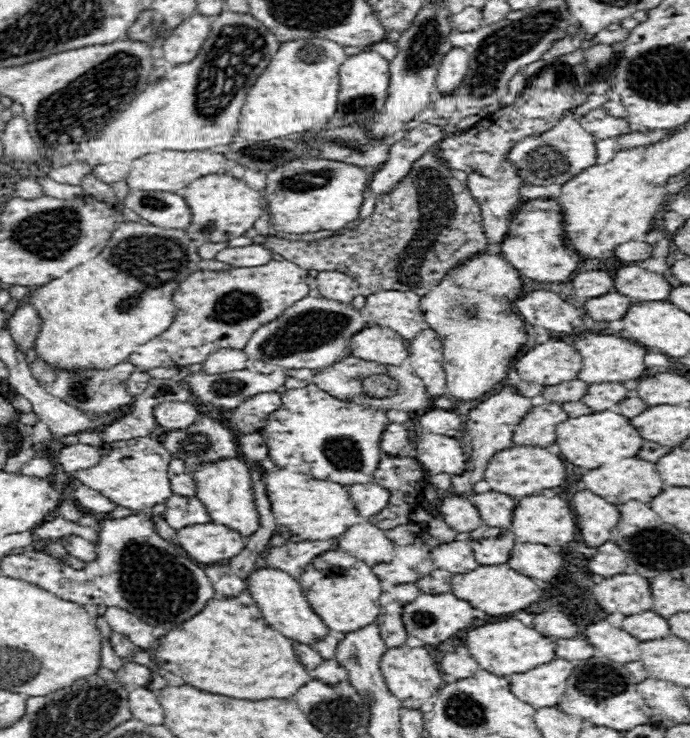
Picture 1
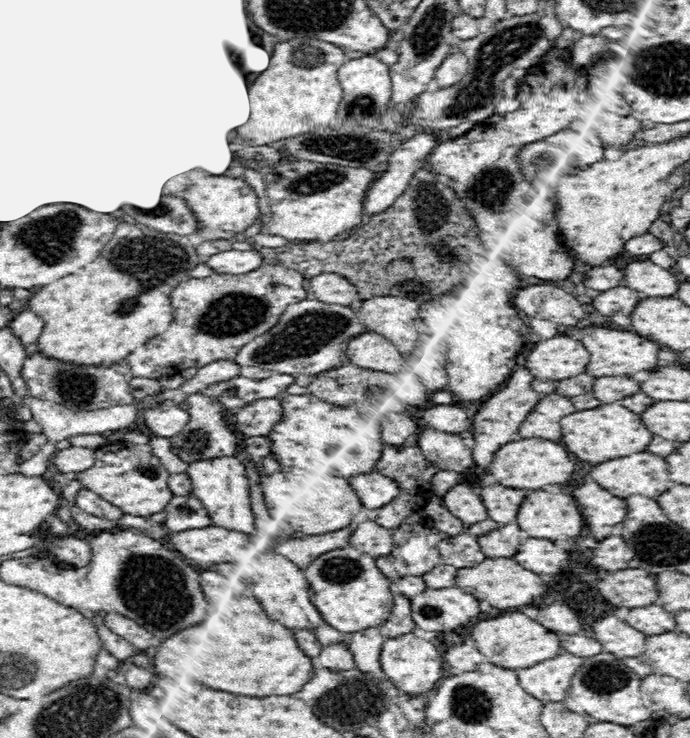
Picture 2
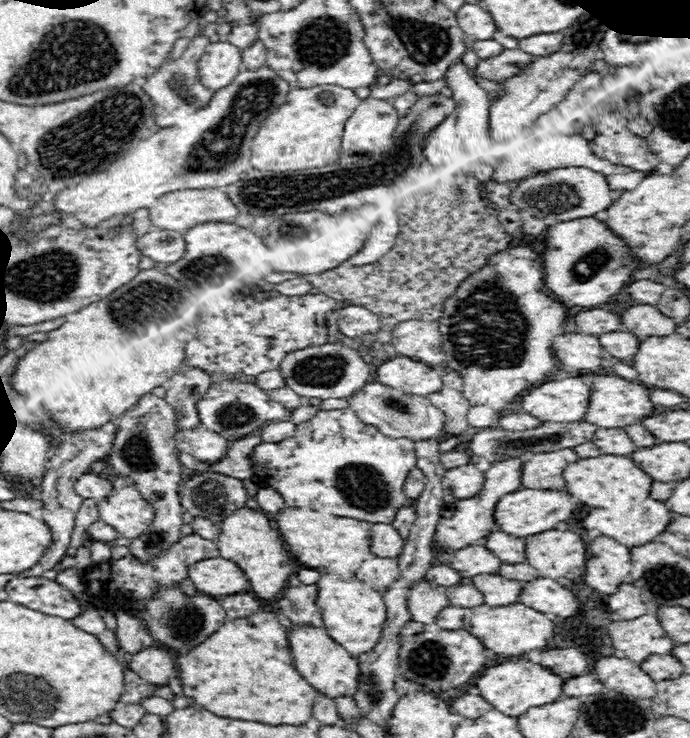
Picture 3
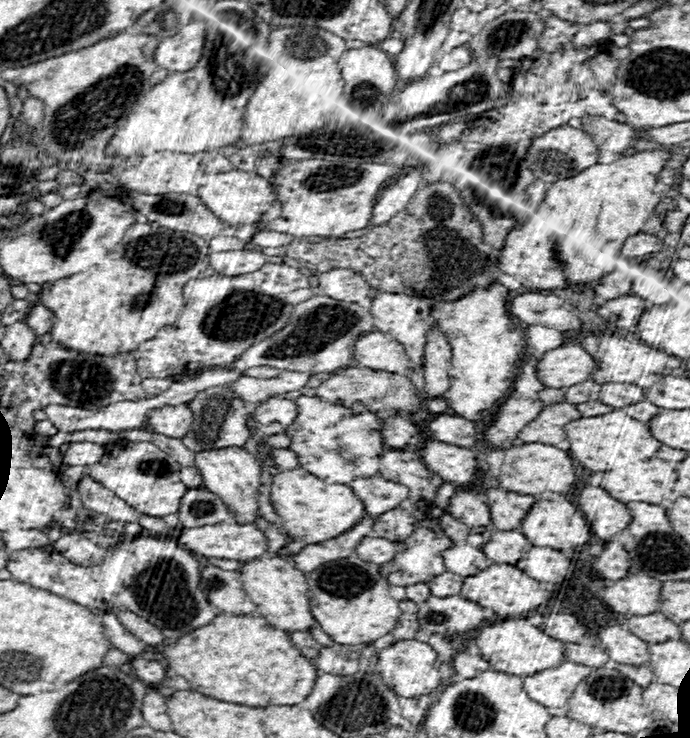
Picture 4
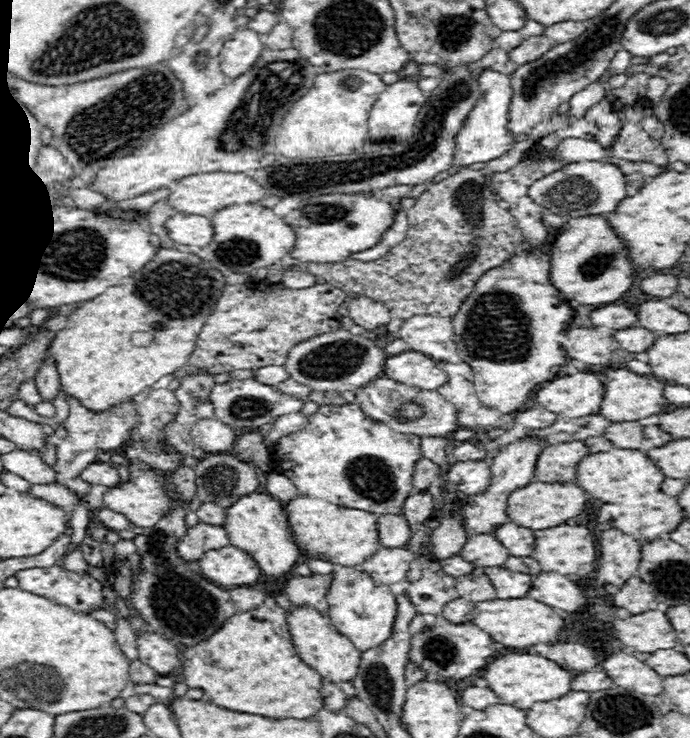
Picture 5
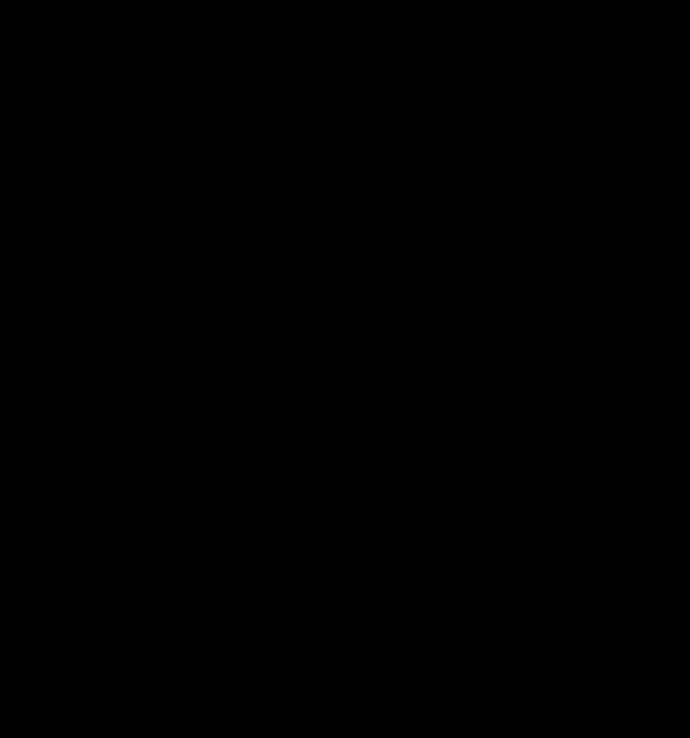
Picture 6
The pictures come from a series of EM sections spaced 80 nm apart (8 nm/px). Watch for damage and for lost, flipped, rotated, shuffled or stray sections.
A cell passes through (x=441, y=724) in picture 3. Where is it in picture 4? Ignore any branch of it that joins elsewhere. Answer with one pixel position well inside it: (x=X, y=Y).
(x=411, y=668)

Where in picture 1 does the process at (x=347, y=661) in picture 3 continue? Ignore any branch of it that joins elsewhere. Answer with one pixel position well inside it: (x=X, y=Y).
(x=280, y=597)

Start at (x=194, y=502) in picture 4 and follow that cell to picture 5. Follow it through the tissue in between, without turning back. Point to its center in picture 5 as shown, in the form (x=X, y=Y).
(x=204, y=537)

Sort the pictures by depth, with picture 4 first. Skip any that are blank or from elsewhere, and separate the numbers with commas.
4, 2, 1, 5, 3

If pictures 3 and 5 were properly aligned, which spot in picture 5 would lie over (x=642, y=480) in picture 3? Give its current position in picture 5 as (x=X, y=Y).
(x=651, y=476)

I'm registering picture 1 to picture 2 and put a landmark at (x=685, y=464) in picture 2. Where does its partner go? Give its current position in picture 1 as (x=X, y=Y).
(x=681, y=469)

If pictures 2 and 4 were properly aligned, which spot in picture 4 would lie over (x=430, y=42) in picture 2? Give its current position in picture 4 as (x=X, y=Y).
(x=429, y=34)

